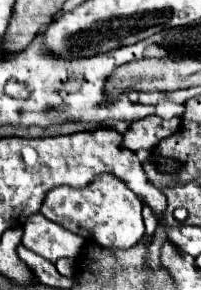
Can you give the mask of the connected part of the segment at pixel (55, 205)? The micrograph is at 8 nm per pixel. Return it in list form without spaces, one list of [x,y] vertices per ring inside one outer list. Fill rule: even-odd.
[[[103,174],[91,180],[85,188],[71,188],[71,186],[59,186],[47,192],[41,214],[53,220],[59,226],[65,226],[67,230],[81,234],[83,238],[101,244],[109,250],[125,250],[135,246],[143,234],[143,216],[141,216],[141,198],[117,176]]]

